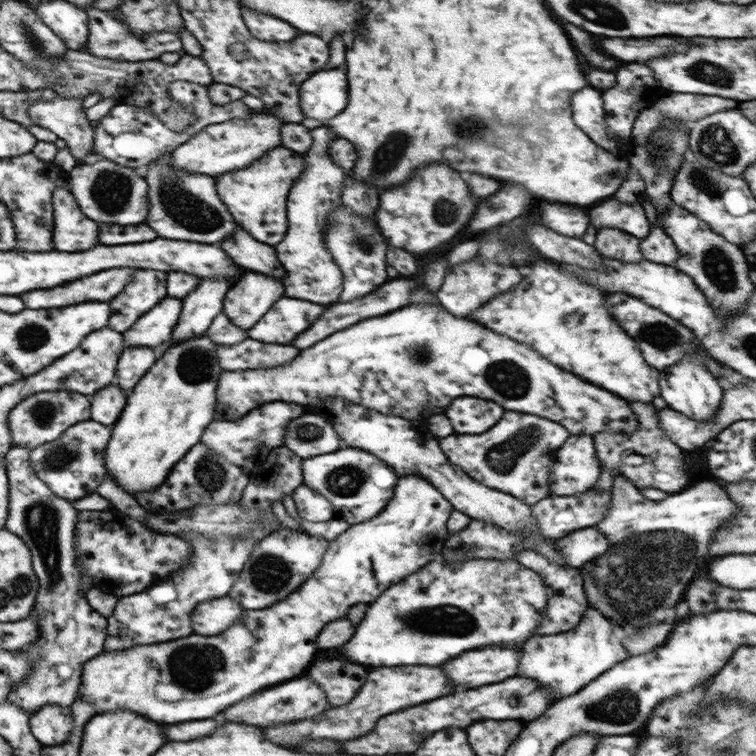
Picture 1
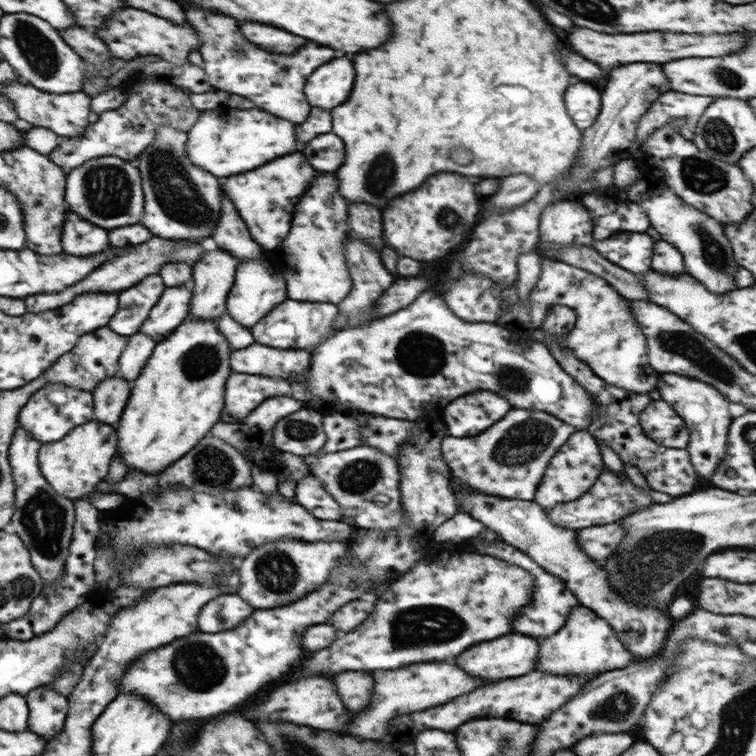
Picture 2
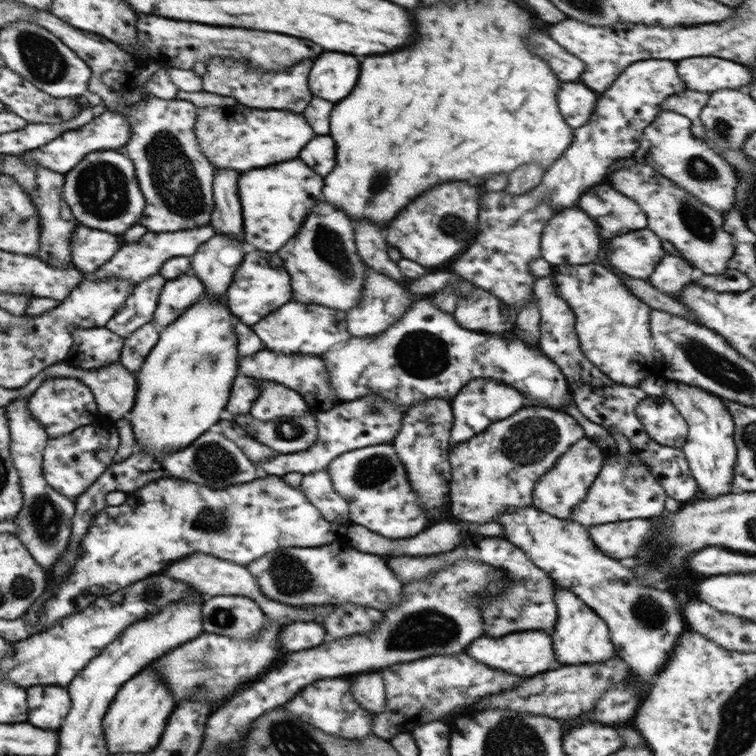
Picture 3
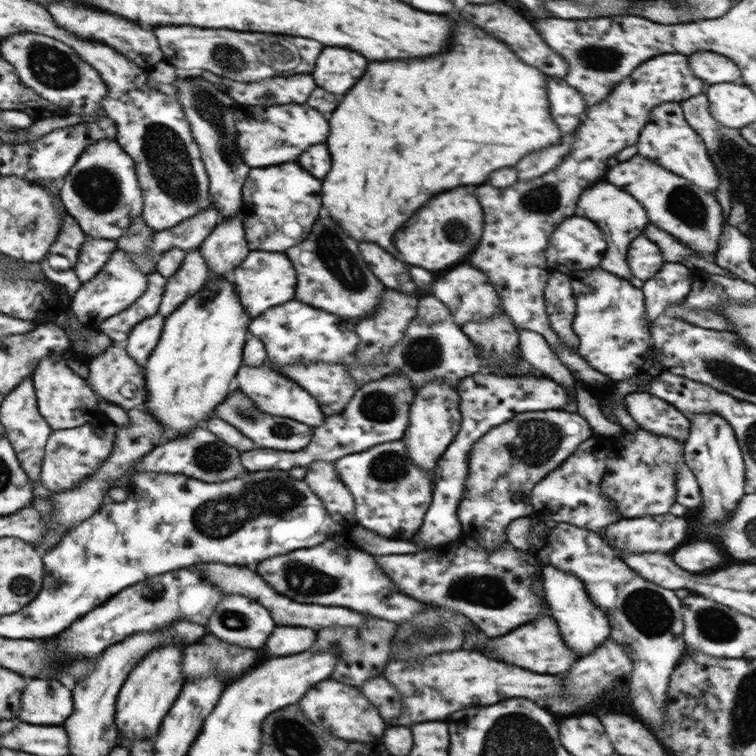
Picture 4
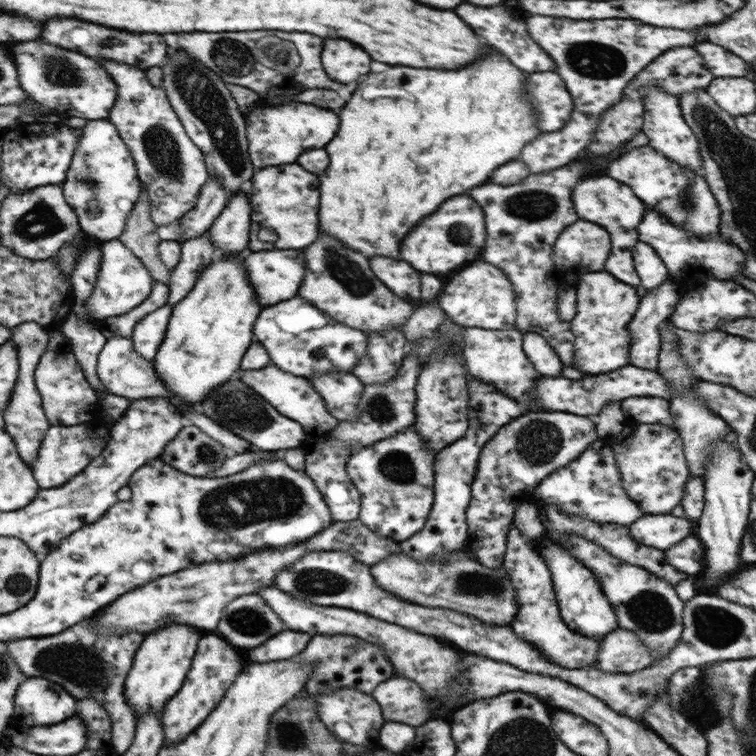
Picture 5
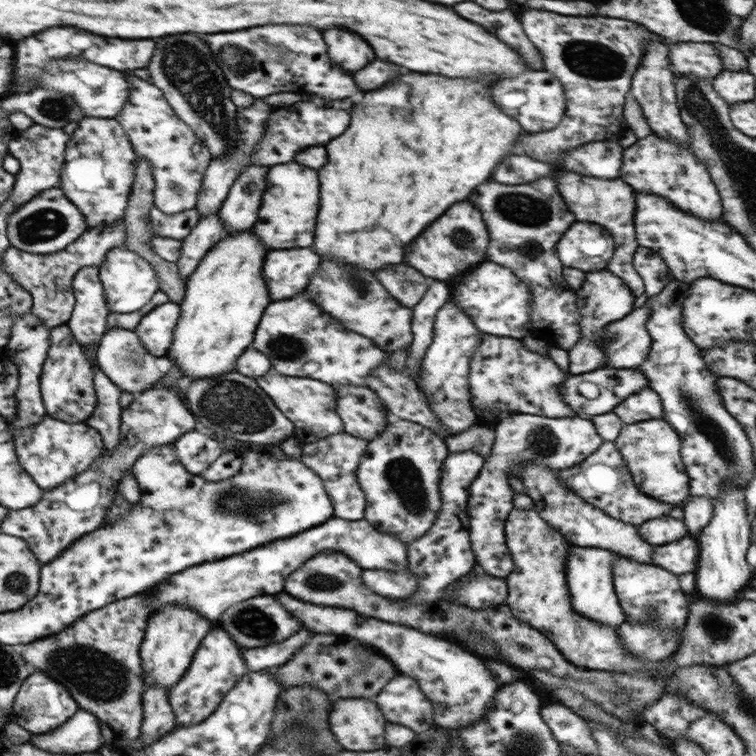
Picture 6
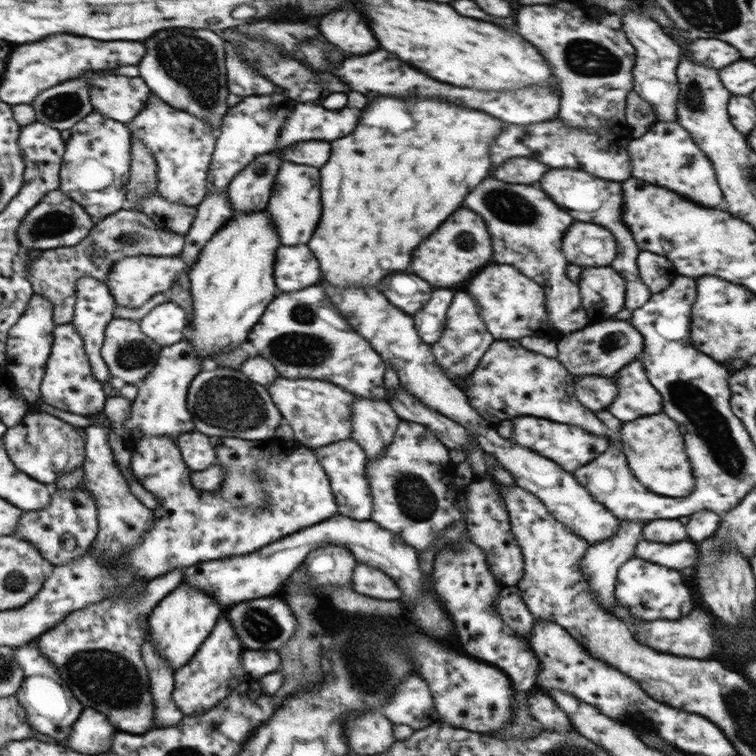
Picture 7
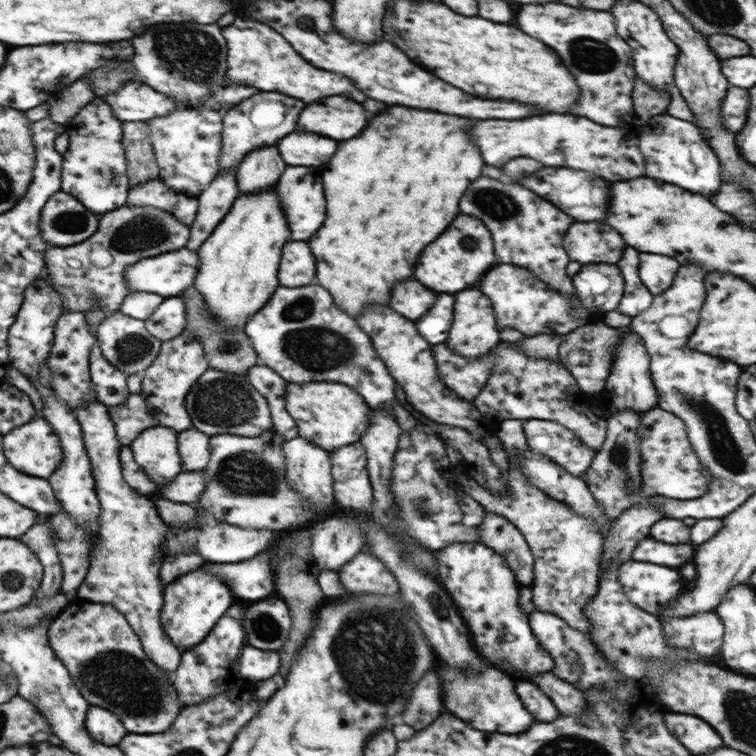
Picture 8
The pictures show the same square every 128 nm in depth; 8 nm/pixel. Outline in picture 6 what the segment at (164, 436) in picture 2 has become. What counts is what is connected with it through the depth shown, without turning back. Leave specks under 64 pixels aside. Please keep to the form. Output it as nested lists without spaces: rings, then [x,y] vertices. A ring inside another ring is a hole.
[[[252,232],[228,234],[217,242],[185,282],[180,318],[166,354],[183,372],[185,383],[232,371],[232,364],[252,344],[264,309],[272,302],[262,275],[268,248]]]

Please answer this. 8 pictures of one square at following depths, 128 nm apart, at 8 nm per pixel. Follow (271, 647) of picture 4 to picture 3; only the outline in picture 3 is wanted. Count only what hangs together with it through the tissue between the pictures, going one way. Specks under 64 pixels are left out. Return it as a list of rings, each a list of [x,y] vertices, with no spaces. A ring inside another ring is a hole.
[[[296,622],[280,632],[280,646],[288,652],[300,652],[324,642],[326,630],[314,622]]]

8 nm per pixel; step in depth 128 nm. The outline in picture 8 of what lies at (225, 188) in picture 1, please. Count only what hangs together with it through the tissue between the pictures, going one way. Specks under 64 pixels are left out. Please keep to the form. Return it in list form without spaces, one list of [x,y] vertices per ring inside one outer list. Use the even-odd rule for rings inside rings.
[[[286,166],[276,188],[278,198],[284,208],[290,226],[290,240],[308,240],[322,226],[326,216],[326,198],[322,192],[322,168],[306,168],[306,166]]]

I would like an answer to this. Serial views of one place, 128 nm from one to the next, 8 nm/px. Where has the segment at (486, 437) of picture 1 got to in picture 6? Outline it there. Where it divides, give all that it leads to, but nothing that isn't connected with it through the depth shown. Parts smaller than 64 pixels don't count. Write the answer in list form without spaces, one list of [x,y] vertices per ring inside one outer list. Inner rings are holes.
[[[514,413],[499,421],[495,426],[491,455],[473,480],[467,500],[471,549],[476,557],[475,561],[486,573],[505,580],[514,568],[505,535],[505,522],[514,507],[512,476],[521,476],[521,468],[525,468],[527,464],[547,466],[558,471],[575,467],[598,450],[604,441],[591,420],[584,416],[548,418]]]

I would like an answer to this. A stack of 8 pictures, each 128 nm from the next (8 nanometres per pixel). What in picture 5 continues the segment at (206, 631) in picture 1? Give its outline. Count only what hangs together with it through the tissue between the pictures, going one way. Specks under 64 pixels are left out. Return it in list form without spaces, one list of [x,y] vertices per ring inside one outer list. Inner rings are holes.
[[[247,594],[239,596],[227,604],[227,607],[220,615],[214,634],[228,643],[238,646],[238,648],[256,648],[264,644],[268,638],[282,632],[282,630],[284,630],[282,620],[265,603],[264,598],[260,598],[258,594]]]

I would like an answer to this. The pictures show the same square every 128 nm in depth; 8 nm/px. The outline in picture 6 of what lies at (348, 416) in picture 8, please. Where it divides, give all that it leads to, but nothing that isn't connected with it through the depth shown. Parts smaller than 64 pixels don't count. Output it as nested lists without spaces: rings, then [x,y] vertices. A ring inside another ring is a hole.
[[[275,370],[255,378],[255,381],[284,416],[296,426],[295,436],[304,444],[312,444],[318,439],[345,432],[344,424],[335,409],[337,396],[330,384],[314,380],[312,377],[284,376]]]

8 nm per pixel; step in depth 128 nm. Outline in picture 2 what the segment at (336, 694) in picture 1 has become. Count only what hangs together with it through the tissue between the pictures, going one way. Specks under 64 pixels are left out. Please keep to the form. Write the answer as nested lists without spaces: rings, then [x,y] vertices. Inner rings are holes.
[[[342,671],[334,674],[334,687],[342,699],[342,704],[352,711],[358,711],[368,706],[368,700],[372,696],[372,684],[374,679],[366,672]]]

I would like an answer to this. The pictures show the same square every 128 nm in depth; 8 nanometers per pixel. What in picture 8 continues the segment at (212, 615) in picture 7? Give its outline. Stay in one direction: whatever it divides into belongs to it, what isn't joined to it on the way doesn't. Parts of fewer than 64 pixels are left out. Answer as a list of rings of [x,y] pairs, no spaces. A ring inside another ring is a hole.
[[[204,564],[183,574],[164,586],[164,604],[161,608],[160,621],[172,644],[182,653],[200,645],[206,636],[215,628],[220,617],[234,604],[233,592],[216,578],[209,567]]]

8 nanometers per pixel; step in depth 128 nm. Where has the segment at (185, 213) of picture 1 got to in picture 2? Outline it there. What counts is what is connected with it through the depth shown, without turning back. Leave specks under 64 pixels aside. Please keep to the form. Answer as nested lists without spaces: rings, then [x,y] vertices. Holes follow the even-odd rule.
[[[159,126],[154,143],[148,145],[135,161],[146,196],[144,220],[140,220],[140,224],[152,234],[160,234],[160,238],[201,241],[211,237],[219,223],[221,184],[218,182],[220,178],[192,164],[186,155],[186,142],[187,132],[171,126]]]

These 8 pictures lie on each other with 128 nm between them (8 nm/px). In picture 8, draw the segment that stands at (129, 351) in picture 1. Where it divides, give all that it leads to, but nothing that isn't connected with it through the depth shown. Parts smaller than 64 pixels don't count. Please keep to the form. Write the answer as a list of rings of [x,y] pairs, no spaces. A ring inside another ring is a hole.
[[[180,296],[165,297],[164,302],[145,320],[148,332],[161,341],[172,340],[185,329],[186,311]]]

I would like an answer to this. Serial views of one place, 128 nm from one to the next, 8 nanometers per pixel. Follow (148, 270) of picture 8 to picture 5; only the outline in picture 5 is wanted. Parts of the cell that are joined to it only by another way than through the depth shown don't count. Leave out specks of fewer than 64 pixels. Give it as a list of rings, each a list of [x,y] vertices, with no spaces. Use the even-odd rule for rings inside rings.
[[[118,239],[105,241],[100,246],[102,251],[102,262],[96,282],[96,288],[85,300],[85,312],[91,315],[93,320],[102,321],[112,316],[120,316],[125,312],[136,308],[148,298],[155,280],[152,279],[148,269],[143,262],[134,256]]]

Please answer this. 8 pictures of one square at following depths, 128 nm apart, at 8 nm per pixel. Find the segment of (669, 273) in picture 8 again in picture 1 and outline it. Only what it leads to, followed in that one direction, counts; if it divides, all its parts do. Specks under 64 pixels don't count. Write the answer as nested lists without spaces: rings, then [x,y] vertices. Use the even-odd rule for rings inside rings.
[[[600,228],[594,246],[600,254],[622,262],[638,262],[644,259],[640,254],[640,240],[614,228]]]

